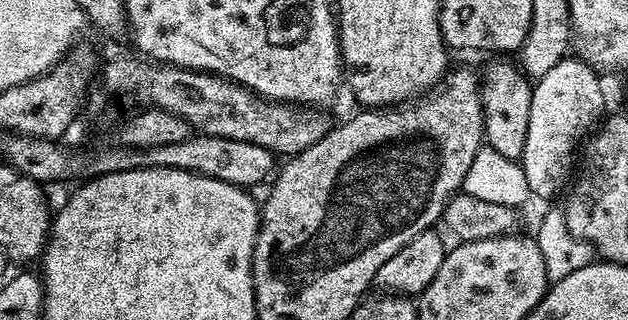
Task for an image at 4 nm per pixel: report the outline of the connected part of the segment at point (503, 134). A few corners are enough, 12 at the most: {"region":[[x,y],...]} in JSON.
{"region":[[512,60],[483,69],[487,144],[520,161],[533,85]]}

